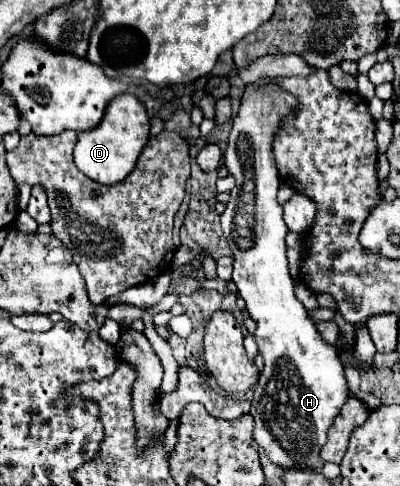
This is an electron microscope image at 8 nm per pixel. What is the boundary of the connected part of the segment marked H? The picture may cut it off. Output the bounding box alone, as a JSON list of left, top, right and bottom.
[220,81,350,469]

